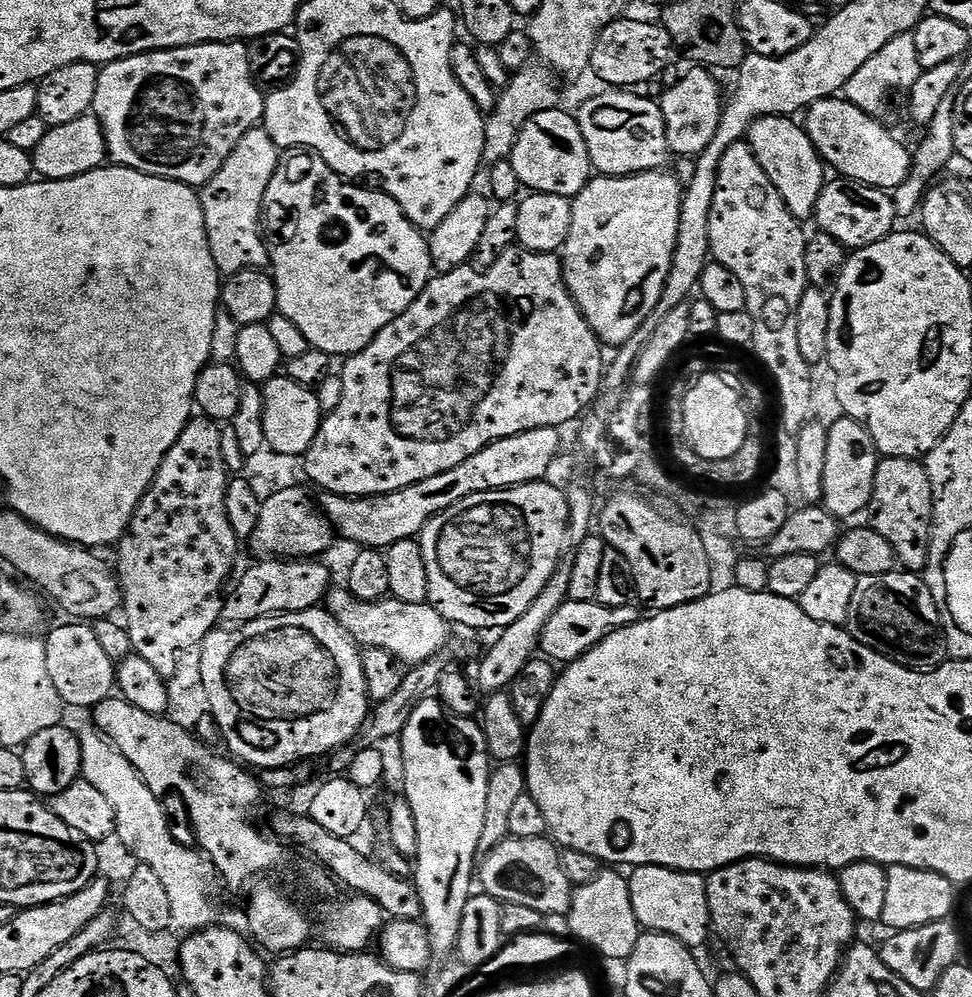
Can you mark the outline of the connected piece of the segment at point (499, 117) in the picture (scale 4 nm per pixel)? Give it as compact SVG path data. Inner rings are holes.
M525 66L515 73L516 76L503 89L499 89L496 105L492 112L487 113L484 121L484 158L483 163L491 166L509 159L514 150L514 146L518 142L518 134L522 134L522 126L526 126L526 122L530 122L530 118L534 118L534 114L545 112L548 108L555 108L561 103L560 92L556 89L556 84L552 81L552 76L544 68L532 68L533 66Z

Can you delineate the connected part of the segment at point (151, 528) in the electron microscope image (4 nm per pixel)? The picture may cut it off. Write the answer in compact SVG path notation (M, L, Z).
M200 414L188 421L178 442L170 446L154 482L134 510L132 521L118 545L118 579L122 597L122 620L128 629L132 652L146 658L162 677L171 678L181 658L199 649L221 623L224 600L220 591L236 564L238 541L226 518L226 490L230 473L222 458L222 428L217 421Z

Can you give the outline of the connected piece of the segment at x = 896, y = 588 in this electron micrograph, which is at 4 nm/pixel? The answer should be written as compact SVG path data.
M893 570L877 576L861 576L857 579L854 598L850 602L847 631L859 644L864 644L874 652L880 653L913 670L931 670L940 667L949 659L948 638L946 635L946 620L942 609L936 603L927 579L915 572Z

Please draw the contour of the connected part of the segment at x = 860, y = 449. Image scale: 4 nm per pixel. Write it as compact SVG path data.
M841 415L840 420L828 424L826 438L826 474L822 477L822 507L834 517L856 516L872 502L874 474L881 457L876 450L874 438L857 420Z

